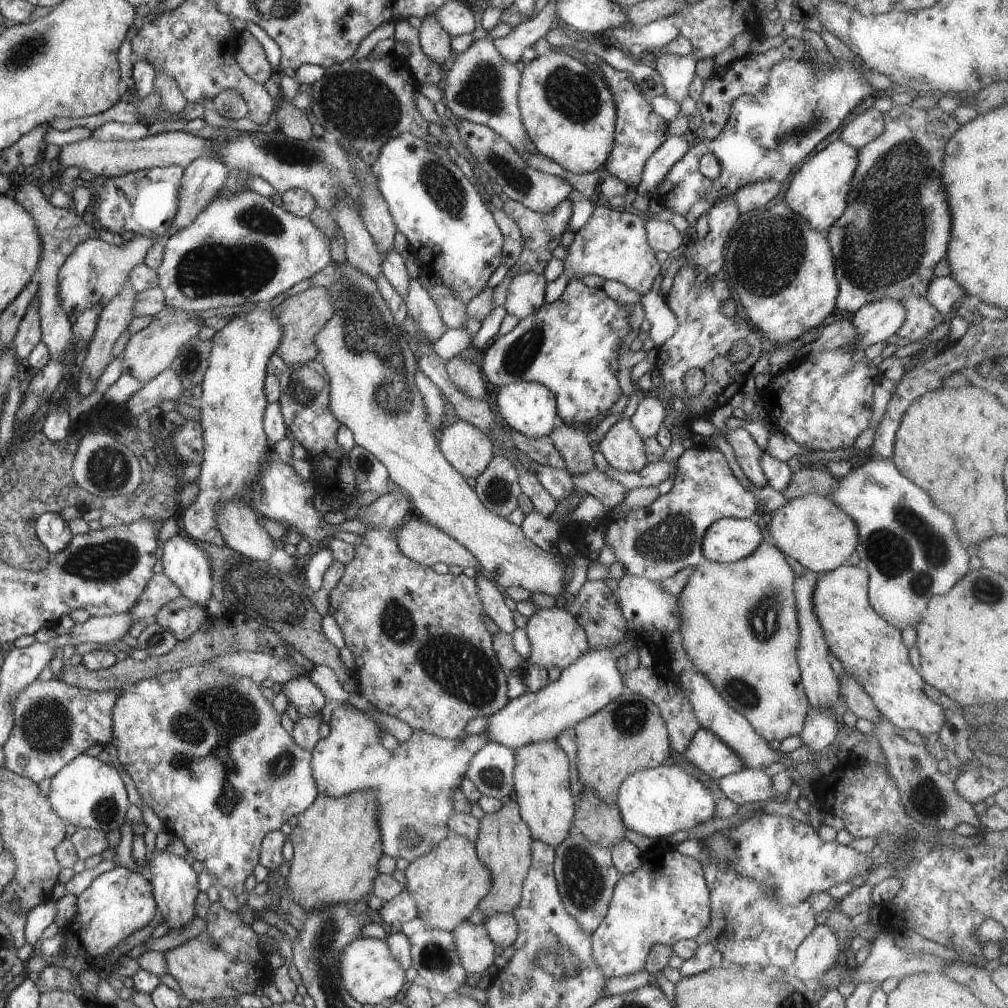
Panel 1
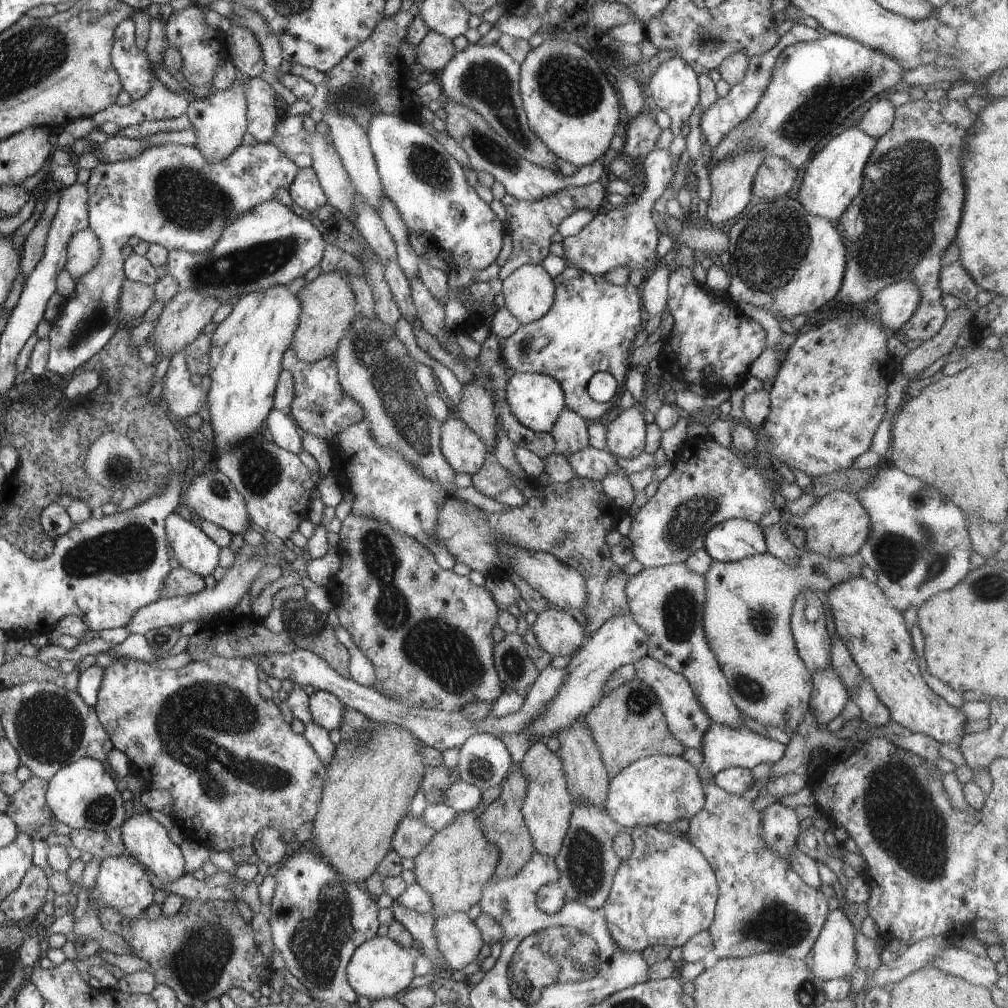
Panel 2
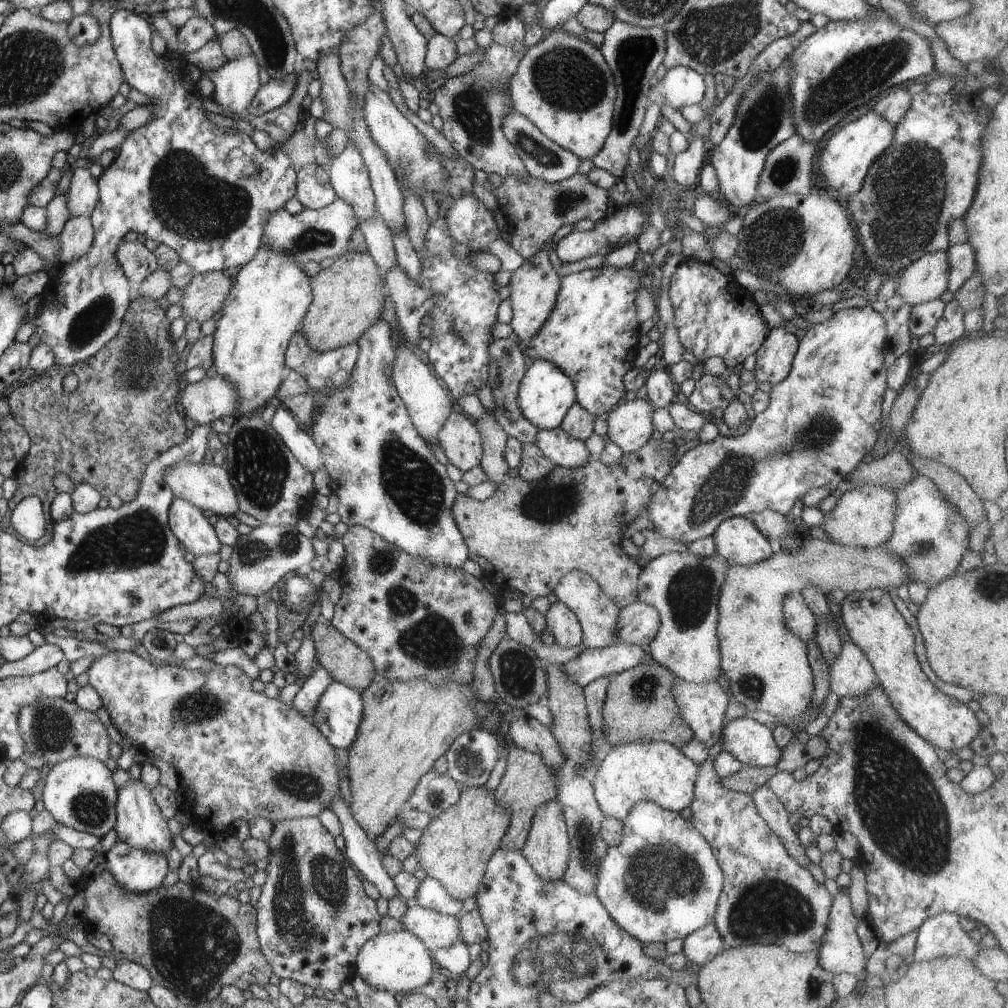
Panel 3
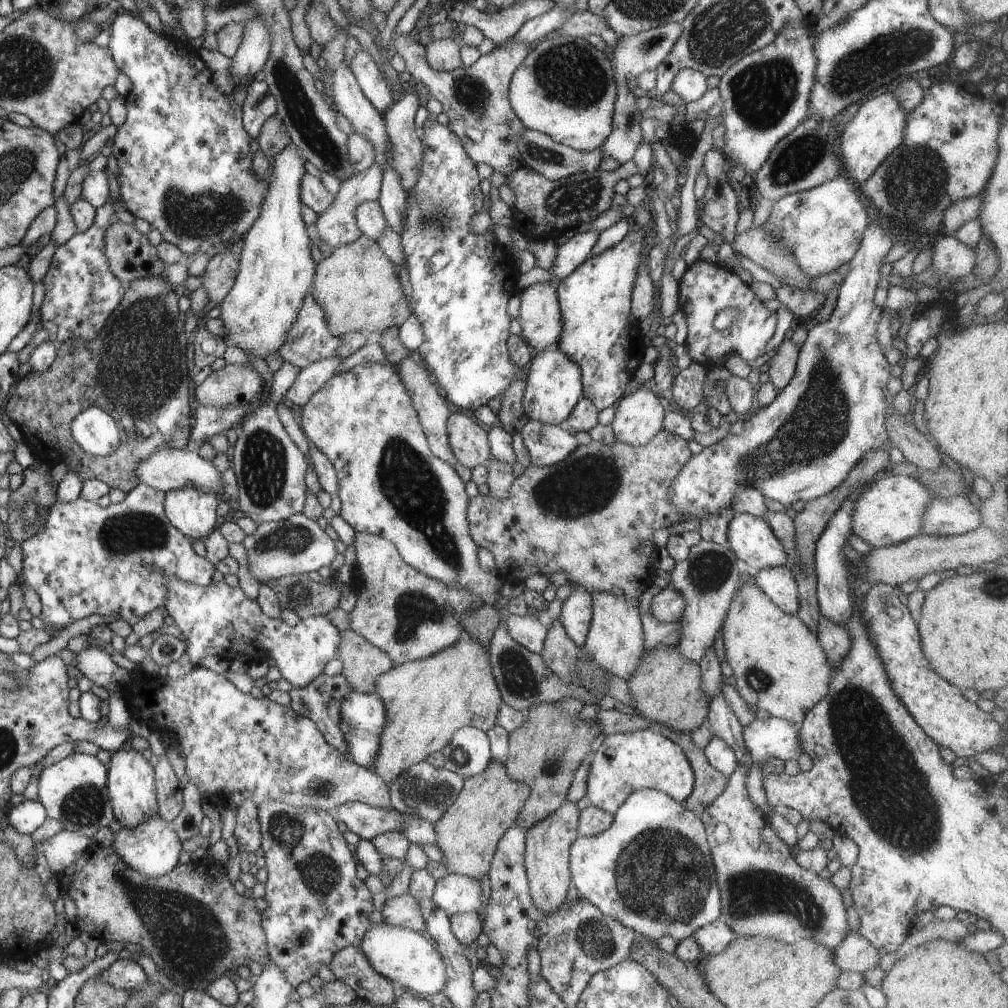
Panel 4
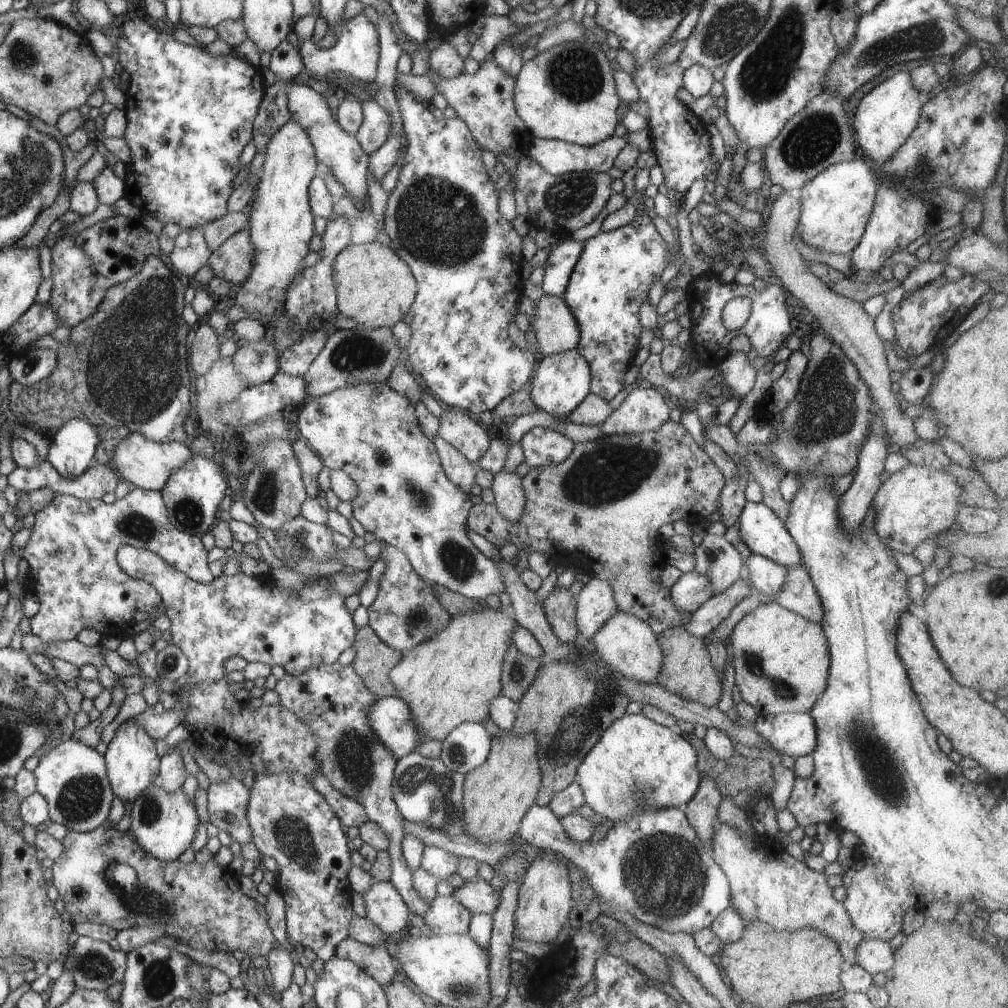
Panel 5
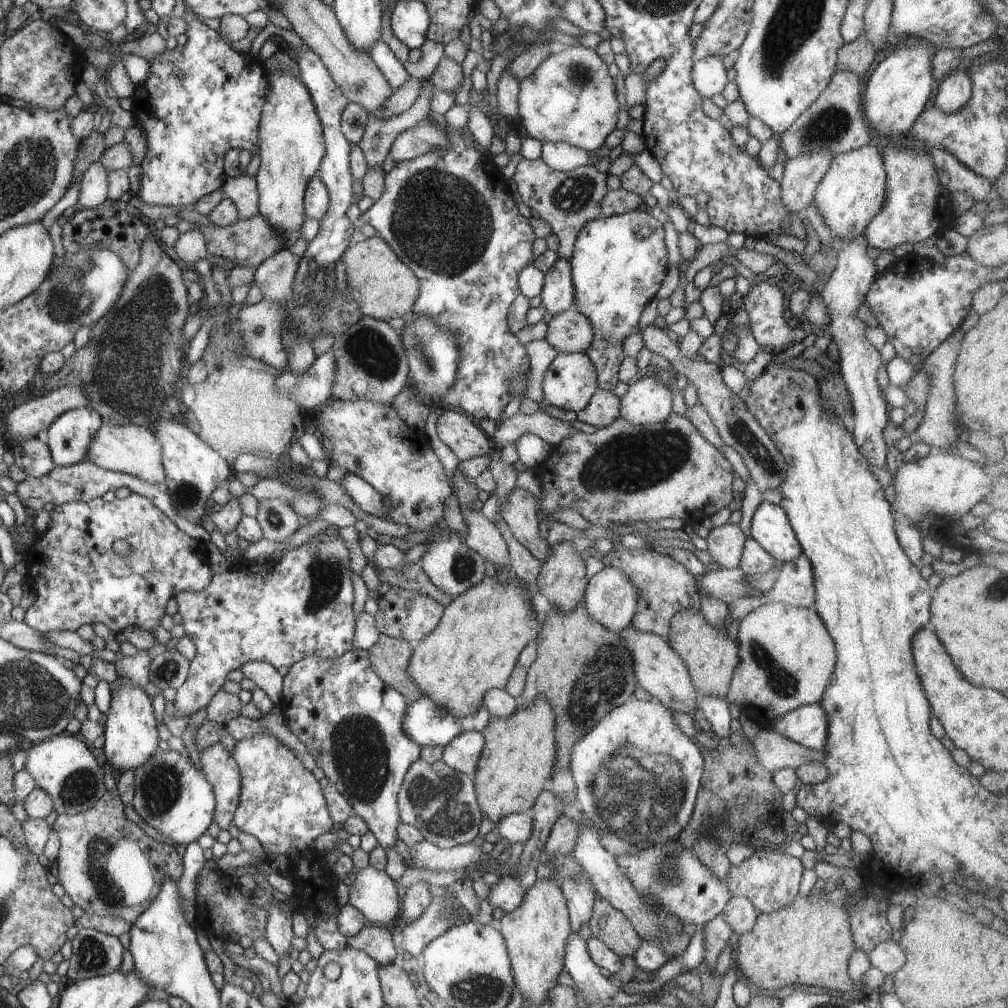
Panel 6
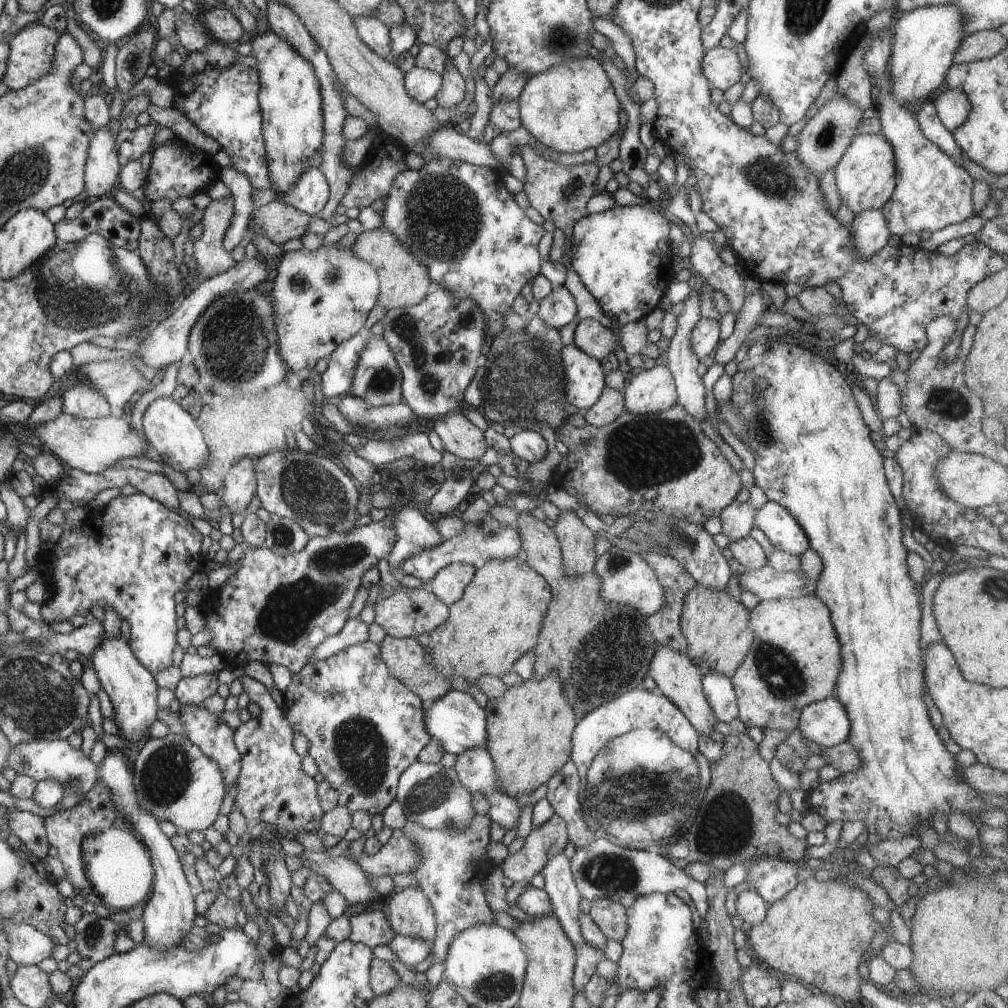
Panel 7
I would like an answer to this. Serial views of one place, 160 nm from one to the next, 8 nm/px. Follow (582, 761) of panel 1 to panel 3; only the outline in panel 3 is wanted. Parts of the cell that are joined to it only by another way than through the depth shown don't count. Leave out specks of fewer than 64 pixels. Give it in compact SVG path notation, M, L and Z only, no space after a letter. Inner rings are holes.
M650 658L648 663L625 670L612 677L602 709L603 738L610 746L632 742L660 741L681 750L693 738L693 732L680 716L672 687L682 685L677 676Z

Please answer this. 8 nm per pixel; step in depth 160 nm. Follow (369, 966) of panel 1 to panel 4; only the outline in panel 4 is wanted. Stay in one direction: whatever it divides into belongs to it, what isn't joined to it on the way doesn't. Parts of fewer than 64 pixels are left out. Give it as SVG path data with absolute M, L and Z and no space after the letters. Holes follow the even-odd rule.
M372 924L360 942L360 950L372 964L376 972L380 972L388 981L400 984L422 997L440 993L446 988L446 964L444 958L435 950L435 945L425 934L403 927Z

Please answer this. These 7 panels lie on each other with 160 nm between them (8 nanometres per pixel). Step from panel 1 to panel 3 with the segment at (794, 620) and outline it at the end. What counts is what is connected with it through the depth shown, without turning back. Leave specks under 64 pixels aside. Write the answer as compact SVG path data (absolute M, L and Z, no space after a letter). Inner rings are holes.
M803 539L793 551L775 549L773 555L749 565L732 565L727 568L718 601L719 619L717 635L721 654L721 669L730 680L731 694L748 711L763 710L776 717L790 719L800 716L810 704L814 690L813 670L808 660L807 644L802 642L788 627L783 613L783 600L788 595L800 594L807 582L817 582L827 591L842 590L851 593L868 589L898 588L908 584L905 567L899 559L882 547L845 547L832 540Z

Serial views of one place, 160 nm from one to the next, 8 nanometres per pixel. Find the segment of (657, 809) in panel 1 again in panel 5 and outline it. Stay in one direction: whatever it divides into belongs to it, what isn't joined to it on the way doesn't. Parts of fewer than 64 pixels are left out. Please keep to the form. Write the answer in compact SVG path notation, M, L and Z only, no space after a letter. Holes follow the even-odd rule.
M642 713L626 714L601 734L577 768L585 804L606 819L596 826L591 841L605 837L615 820L625 819L639 805L682 807L698 790L702 772L697 765L697 750L684 735L672 732Z

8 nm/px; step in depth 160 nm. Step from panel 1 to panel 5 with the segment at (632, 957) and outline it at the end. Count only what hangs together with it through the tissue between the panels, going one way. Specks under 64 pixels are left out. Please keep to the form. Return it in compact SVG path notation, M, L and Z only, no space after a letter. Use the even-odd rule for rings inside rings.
M532 805L521 820L519 838L537 849L551 851L568 859L584 872L593 894L602 905L630 914L637 921L668 932L688 933L710 928L714 919L731 906L730 885L724 871L716 864L710 846L697 836L681 807L650 807L639 805L628 818L615 820L600 841L573 841L565 831L560 817L548 807Z

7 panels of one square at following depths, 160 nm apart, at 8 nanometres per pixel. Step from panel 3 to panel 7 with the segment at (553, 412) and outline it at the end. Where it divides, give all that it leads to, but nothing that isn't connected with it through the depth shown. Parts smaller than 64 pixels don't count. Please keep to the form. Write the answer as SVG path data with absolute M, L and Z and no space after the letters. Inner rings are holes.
M573 343L560 347L560 357L564 364L568 405L578 410L591 408L607 387L604 366Z

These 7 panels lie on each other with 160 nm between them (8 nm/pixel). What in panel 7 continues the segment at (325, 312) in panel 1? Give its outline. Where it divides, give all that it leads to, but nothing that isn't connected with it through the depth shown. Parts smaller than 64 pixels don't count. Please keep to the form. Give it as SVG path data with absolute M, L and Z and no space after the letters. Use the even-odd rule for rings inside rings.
M384 226L374 230L362 231L351 247L351 250L352 254L356 254L358 258L363 259L368 264L372 264L376 268L381 283L378 305L387 311L392 308L415 306L422 302L430 291L434 290L435 283L430 280L430 274L428 274L426 266L422 266L418 262L418 258L414 258L404 248L404 244L396 238L396 234L392 234Z

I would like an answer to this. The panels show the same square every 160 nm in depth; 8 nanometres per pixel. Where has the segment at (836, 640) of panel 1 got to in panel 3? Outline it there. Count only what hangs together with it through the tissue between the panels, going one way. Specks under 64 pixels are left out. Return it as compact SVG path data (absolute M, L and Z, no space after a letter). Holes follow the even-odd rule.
M875 588L847 593L836 609L849 640L866 654L876 673L877 684L912 730L936 748L954 753L978 738L982 725L975 712L966 703L939 691L924 673L914 653L914 633L896 609L890 592Z

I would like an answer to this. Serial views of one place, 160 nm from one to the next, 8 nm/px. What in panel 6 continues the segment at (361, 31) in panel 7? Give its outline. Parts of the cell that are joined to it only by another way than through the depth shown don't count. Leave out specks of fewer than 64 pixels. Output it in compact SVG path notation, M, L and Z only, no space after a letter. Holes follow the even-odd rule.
M378 40L369 51L370 58L378 66L378 69L384 74L388 84L392 86L392 93L398 88L402 88L408 80L408 72L400 60L390 51L388 44L384 40Z

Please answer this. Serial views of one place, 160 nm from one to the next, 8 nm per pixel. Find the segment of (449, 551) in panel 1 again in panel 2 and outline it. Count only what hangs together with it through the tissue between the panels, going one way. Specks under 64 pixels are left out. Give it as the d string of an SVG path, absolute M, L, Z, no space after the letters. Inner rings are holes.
M574 477L567 483L550 483L543 488L542 494L537 498L528 499L524 504L511 504L512 510L505 514L488 513L471 505L470 502L448 498L440 509L435 536L451 552L455 562L466 564L471 570L481 572L484 577L508 578L516 583L520 590L521 598L530 610L540 614L547 609L545 598L531 587L529 582L522 580L507 564L507 548L526 549L527 551L546 551L552 553L554 558L574 567L586 581L587 605L582 611L586 619L586 632L591 636L612 617L628 615L629 604L625 593L630 576L618 568L610 558L610 547L606 544L606 535L614 529L610 519L618 511L615 502L608 498L599 482L594 482L582 477Z

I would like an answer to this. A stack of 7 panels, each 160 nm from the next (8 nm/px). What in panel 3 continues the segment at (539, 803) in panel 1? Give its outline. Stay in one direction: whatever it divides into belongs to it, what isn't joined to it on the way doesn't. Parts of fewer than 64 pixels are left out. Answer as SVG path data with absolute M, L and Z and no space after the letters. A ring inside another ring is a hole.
M559 799L545 802L536 809L528 838L521 853L534 867L537 875L545 881L559 881L563 879L569 863L570 845L567 822L565 821L564 811Z

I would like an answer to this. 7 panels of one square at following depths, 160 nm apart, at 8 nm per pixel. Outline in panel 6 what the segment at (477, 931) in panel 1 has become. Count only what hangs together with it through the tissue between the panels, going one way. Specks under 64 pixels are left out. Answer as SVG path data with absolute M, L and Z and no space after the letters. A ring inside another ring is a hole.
M371 865L355 871L355 880L348 886L348 904L372 925L388 928L397 925L401 904L394 880L385 871L375 870Z

